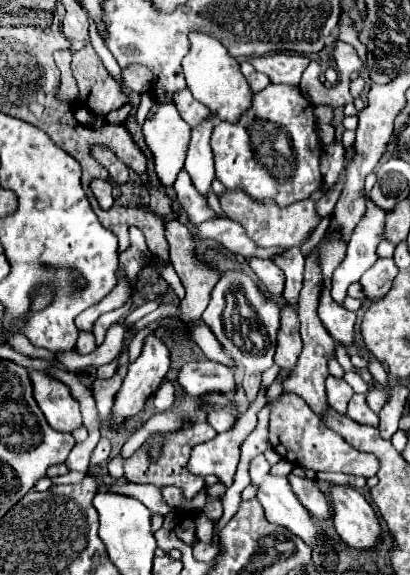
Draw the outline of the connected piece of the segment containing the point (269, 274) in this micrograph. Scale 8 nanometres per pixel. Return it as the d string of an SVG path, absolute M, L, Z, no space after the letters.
M250 258L250 268L254 270L254 274L260 278L260 282L266 286L266 290L272 296L284 294L284 274L272 260Z

